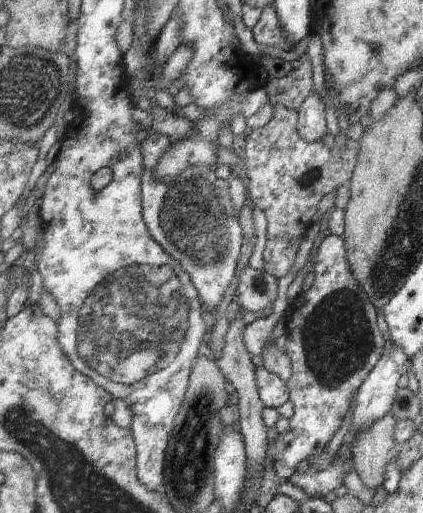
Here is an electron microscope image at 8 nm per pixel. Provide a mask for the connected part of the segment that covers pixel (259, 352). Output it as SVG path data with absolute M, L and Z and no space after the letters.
M278 297L274 301L272 313L266 318L257 318L254 322L246 325L244 329L244 342L249 353L252 355L252 362L257 368L263 367L263 352L268 342L274 341L276 336L276 324L285 313L288 303L285 299Z

